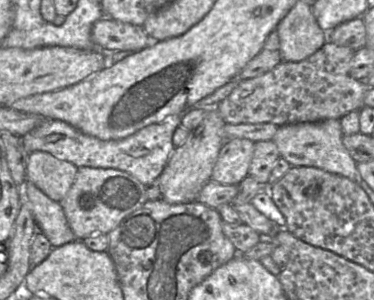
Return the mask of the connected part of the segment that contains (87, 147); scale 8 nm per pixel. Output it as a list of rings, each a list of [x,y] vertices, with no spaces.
[[[168,116],[165,120],[150,124],[124,139],[103,141],[82,133],[66,122],[42,119],[37,127],[23,135],[21,139],[28,153],[48,152],[58,159],[71,162],[78,168],[118,169],[133,175],[142,184],[147,185],[162,174],[174,152],[172,137],[180,125],[180,120],[181,116]]]

